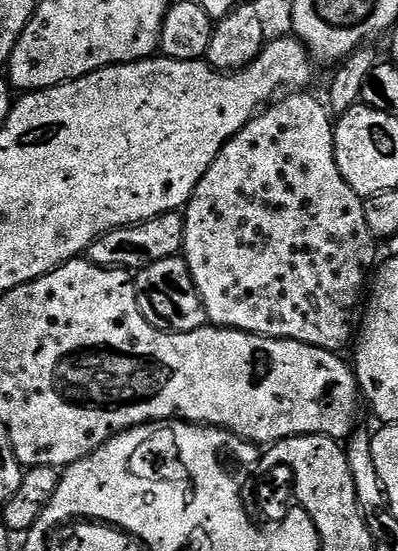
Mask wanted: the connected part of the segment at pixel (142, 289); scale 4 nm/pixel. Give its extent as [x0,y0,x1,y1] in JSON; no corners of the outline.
[133,257,207,333]

